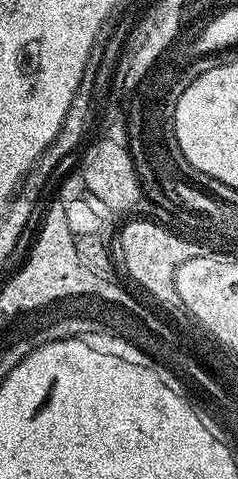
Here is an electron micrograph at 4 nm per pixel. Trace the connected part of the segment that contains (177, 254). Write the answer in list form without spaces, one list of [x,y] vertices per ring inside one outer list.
[[[132,220],[123,226],[120,235],[118,235],[118,241],[122,246],[125,260],[124,270],[160,303],[178,310],[182,308],[182,304],[176,288],[177,269],[186,260],[194,259],[194,254],[199,256],[199,253],[196,246],[182,242],[182,240],[170,236],[169,233],[166,234],[166,226],[159,221],[156,222]]]

